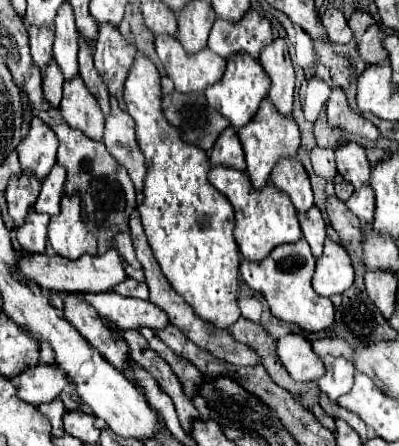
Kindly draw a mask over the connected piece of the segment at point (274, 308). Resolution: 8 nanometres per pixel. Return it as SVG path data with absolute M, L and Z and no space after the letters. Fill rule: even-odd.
M300 238L294 244L276 246L276 250L272 250L272 254L268 254L268 258L264 262L242 260L240 274L252 290L260 292L266 298L270 312L276 318L296 324L306 332L320 332L320 330L326 330L328 326L332 326L334 306L332 306L330 298L320 298L312 290L314 262L316 262L316 258L312 256L308 242L304 238Z

